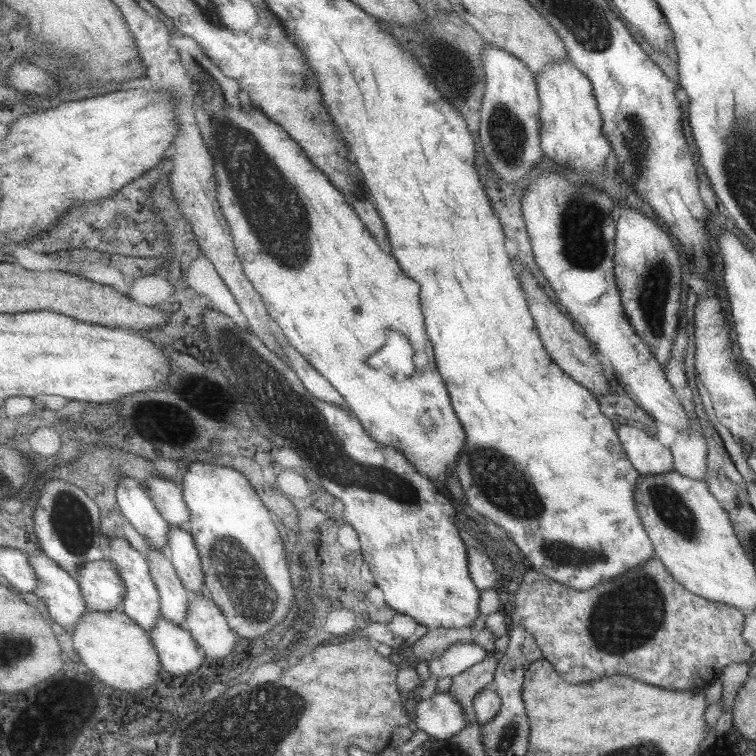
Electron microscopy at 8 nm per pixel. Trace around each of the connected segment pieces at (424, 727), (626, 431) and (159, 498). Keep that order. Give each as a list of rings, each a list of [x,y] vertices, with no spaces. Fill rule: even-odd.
[[[448,693],[420,699],[412,706],[415,729],[423,737],[448,740],[465,727],[464,709]]]
[[[630,425],[617,427],[617,433],[638,473],[662,474],[675,470],[671,447],[662,444],[655,433]]]
[[[151,474],[148,490],[166,520],[172,526],[181,526],[184,530],[192,529],[192,509],[185,497],[185,487],[170,479]]]

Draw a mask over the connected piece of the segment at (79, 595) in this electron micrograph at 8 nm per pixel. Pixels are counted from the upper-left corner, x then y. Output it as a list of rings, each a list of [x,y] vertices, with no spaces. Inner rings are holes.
[[[37,550],[31,559],[40,575],[38,595],[42,594],[47,600],[43,607],[48,616],[69,633],[76,632],[89,611],[80,579],[62,568],[44,550]]]

